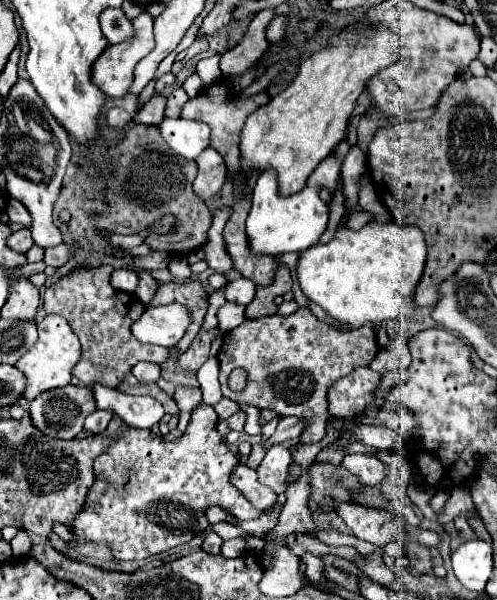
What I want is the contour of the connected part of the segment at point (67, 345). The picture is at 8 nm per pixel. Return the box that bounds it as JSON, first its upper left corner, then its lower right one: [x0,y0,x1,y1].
[17,313,81,401]

